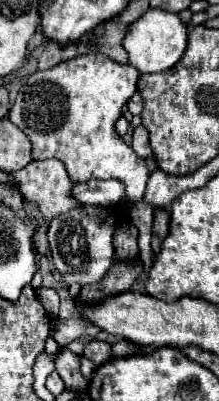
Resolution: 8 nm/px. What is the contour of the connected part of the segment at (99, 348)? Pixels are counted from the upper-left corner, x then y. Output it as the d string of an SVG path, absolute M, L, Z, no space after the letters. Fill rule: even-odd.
M92 340L86 344L84 352L82 352L86 358L90 358L96 366L112 360L112 346L108 342L100 342L100 340Z

